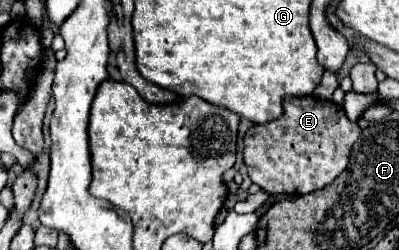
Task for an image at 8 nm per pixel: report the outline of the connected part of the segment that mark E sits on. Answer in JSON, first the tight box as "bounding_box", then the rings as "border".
{"bounding_box":[243,95,361,196],"border":[[[313,95],[287,97],[281,118],[255,124],[243,138],[243,160],[253,184],[267,194],[301,196],[331,184],[349,162],[353,142],[361,136],[357,122],[349,122],[339,104]]]}

